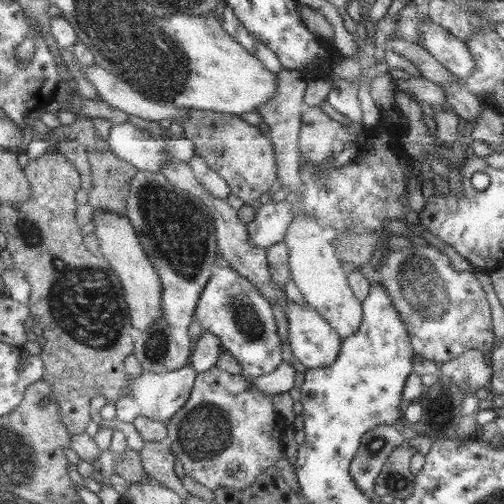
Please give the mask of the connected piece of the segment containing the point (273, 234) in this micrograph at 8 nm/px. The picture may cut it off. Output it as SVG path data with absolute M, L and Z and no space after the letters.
M286 199L276 203L272 200L263 201L256 209L254 220L246 224L251 242L255 246L266 250L268 246L283 241L294 218L294 205L290 204L292 201L288 203Z

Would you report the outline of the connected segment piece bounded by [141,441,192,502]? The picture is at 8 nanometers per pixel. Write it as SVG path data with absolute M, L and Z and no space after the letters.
M148 441L141 451L144 466L150 476L162 481L164 485L178 491L184 502L188 501L192 494L184 486L182 478L176 472L177 454L173 453L170 441Z

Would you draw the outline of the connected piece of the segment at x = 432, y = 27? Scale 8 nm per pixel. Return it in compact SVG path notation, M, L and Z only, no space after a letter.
M420 20L422 46L453 75L466 79L476 68L468 45L430 20Z

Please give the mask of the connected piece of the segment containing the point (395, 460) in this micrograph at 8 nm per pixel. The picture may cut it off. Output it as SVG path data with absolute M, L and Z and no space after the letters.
M405 440L386 459L374 483L374 493L378 496L391 494L394 498L408 498L414 488L414 475L410 471L410 458L416 450Z

